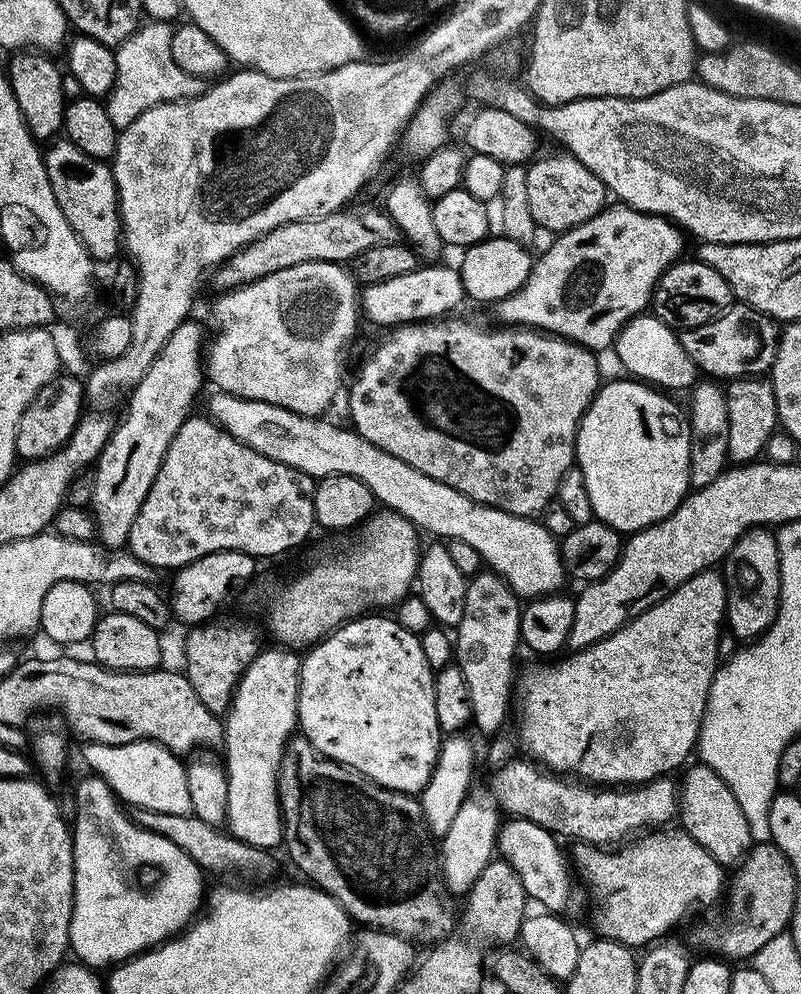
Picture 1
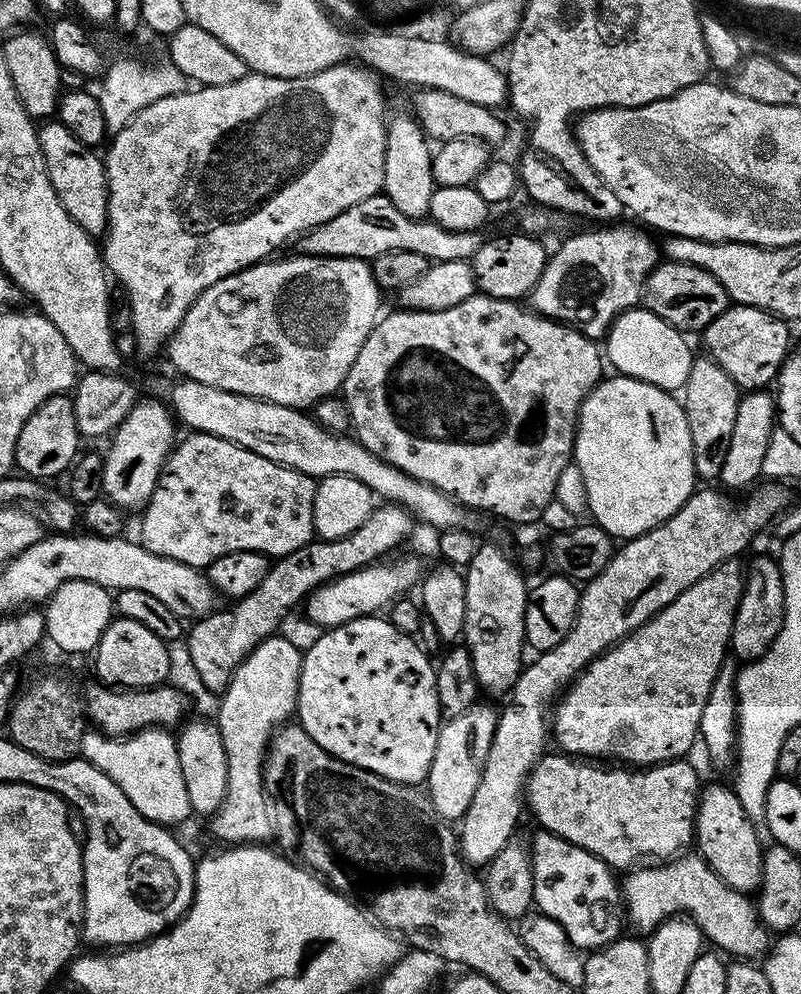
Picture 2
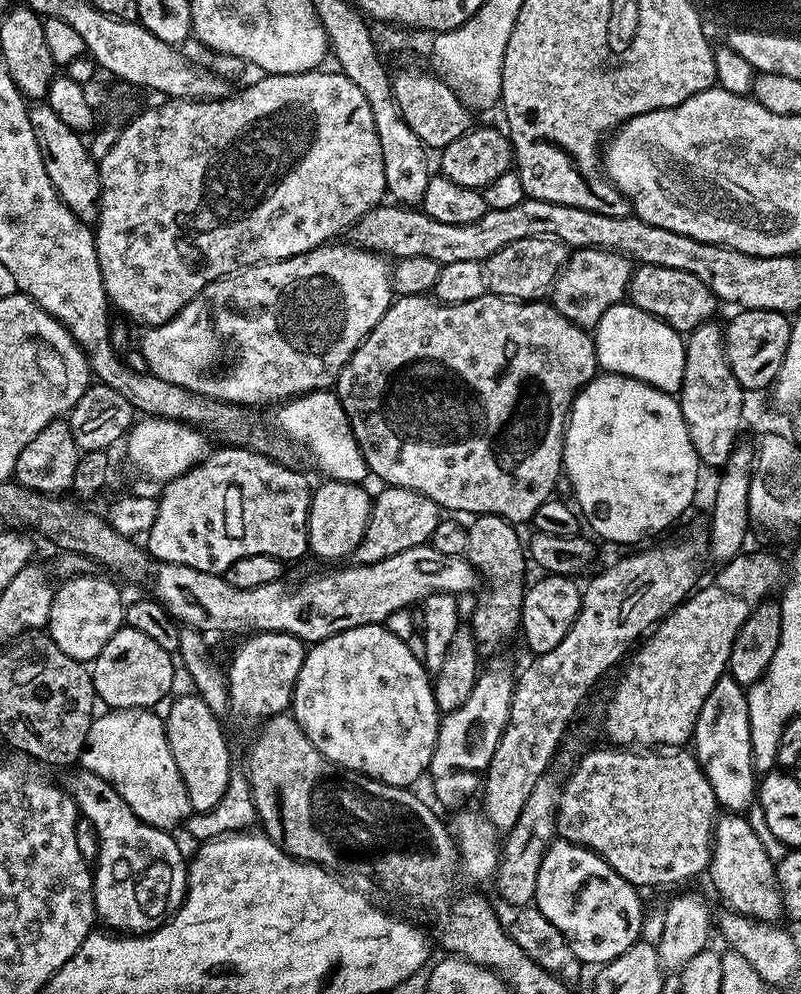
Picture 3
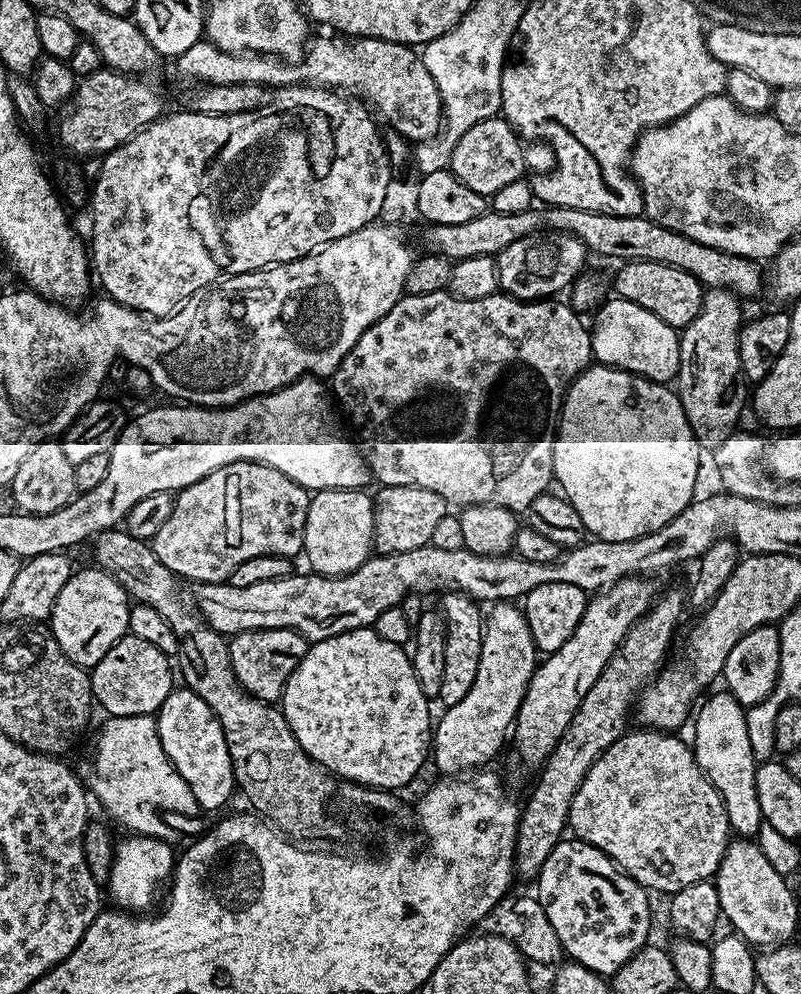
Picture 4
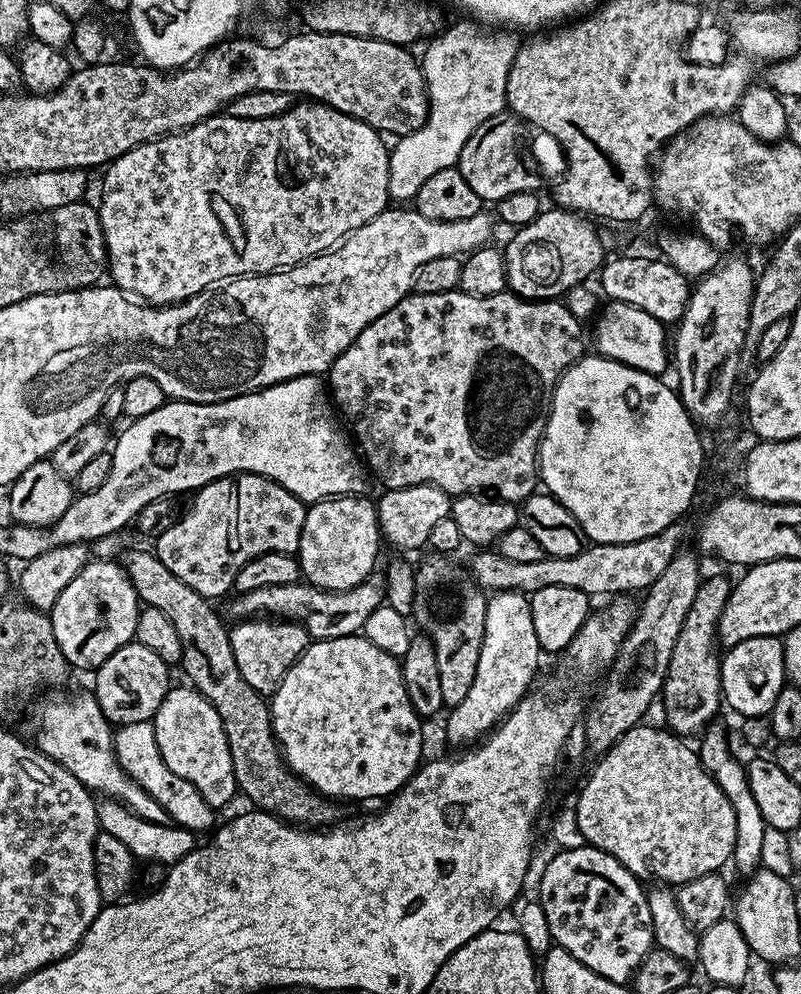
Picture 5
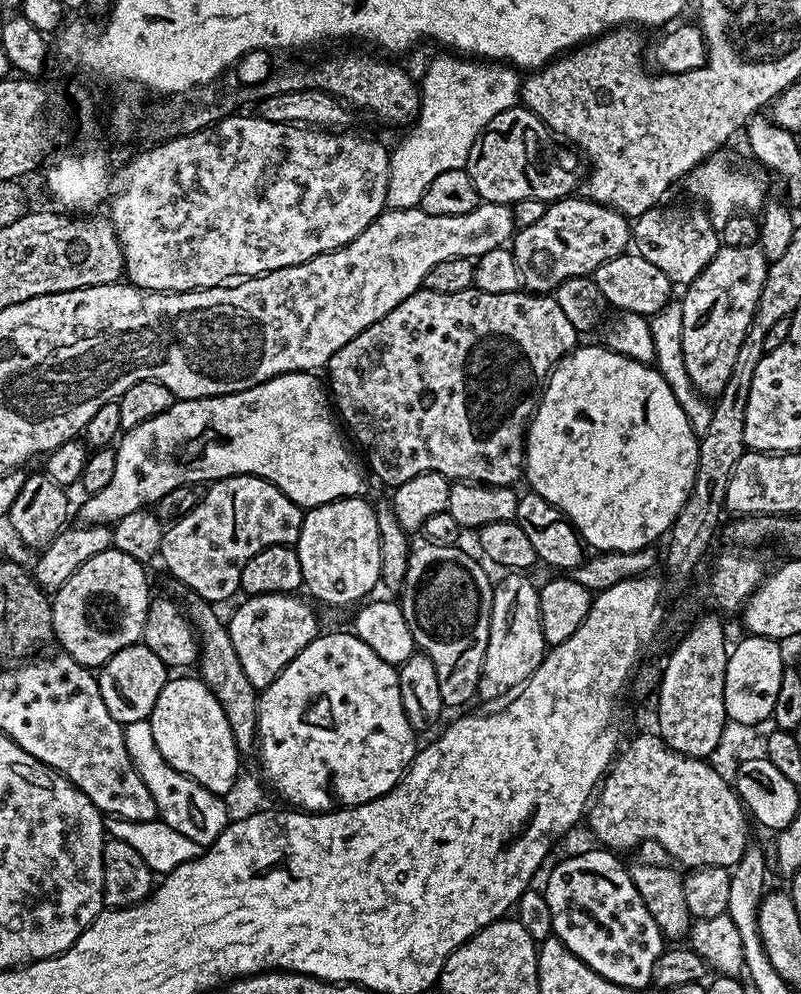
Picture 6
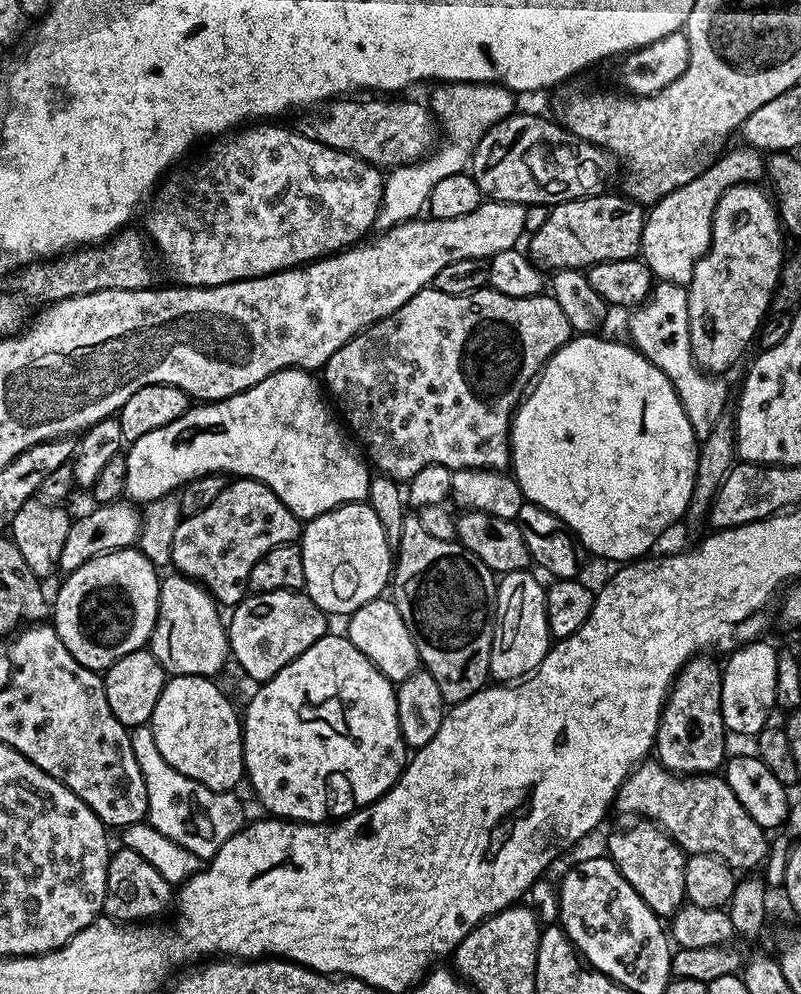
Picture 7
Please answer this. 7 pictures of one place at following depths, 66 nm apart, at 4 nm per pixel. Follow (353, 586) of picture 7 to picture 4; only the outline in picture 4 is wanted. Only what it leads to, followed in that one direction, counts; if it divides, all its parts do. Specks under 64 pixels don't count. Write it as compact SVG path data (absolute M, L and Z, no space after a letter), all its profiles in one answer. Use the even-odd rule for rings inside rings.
M326 488L323 492L315 493L308 501L308 513L306 514L306 530L304 531L303 559L308 559L308 564L317 576L345 576L358 566L368 561L373 555L374 545L372 535L374 534L374 500L364 490L353 490L350 488Z

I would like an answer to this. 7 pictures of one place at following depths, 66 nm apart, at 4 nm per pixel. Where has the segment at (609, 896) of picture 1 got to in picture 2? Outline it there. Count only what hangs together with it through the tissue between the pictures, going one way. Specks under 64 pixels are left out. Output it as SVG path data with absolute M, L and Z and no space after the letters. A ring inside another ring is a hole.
M688 855L655 866L637 867L625 875L629 875L625 880L623 877L622 899L631 927L633 924L644 934L650 934L662 921L683 914L700 927L709 945L717 944L712 946L721 953L729 952L732 958L756 958L752 956L767 953L770 933L761 924L755 903L745 893L722 882L703 856Z

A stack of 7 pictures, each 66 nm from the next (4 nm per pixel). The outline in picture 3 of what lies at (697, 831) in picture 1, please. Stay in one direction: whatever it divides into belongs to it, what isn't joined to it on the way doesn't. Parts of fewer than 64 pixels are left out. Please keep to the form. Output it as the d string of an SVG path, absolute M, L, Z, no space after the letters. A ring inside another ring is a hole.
M724 814L717 819L712 830L712 861L708 863L707 879L712 879L716 892L728 903L727 907L743 916L751 916L753 920L763 922L776 922L781 919L780 887L776 881L776 866L766 849L762 846L761 839L754 834L754 829L744 814Z

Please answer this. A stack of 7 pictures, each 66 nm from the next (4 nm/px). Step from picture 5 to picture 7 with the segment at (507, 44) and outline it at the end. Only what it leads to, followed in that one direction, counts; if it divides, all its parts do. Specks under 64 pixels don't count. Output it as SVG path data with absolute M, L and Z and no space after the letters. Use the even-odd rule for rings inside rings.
M442 82L433 88L435 89L431 98L428 98L428 104L442 131L441 144L424 160L404 164L387 173L383 202L373 224L375 233L387 232L394 225L415 219L427 205L435 183L452 174L465 171L469 167L472 151L480 141L480 135L490 125L498 123L508 115L513 115L517 107L515 93L504 85Z

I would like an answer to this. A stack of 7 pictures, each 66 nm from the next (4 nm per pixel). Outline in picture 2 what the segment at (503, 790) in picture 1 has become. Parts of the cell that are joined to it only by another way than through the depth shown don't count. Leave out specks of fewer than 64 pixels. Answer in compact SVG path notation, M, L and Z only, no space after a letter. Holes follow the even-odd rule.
M555 755L541 756L524 786L527 811L529 808L536 815L543 831L552 832L566 842L594 854L613 870L628 870L645 862L677 859L687 849L684 847L693 843L696 835L696 804L700 801L702 779L687 764L687 759L667 760L664 764L640 766L633 770L628 766L601 766L588 758Z

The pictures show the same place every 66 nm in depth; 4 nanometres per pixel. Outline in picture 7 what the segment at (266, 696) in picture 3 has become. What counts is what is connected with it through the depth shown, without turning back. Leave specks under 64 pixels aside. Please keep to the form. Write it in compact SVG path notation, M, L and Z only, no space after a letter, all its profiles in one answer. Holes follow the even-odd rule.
M274 590L245 595L226 620L231 659L255 682L274 678L329 631L329 617L303 591Z

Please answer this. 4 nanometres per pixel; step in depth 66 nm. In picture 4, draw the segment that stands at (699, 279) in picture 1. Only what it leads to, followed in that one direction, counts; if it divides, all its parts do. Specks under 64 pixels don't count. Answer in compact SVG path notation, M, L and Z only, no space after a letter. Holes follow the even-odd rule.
M629 260L617 268L620 269L616 272L615 295L650 310L655 317L675 330L683 330L690 322L694 322L698 310L702 310L706 289L698 278L694 278L694 274L686 274L686 270L645 260Z

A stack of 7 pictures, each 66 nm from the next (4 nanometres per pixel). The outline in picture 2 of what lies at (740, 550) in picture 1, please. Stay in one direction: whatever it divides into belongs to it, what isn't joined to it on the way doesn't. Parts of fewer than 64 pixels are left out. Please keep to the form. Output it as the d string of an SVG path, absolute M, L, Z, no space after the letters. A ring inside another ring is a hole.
M756 556L746 564L744 592L734 614L734 626L730 641L731 655L737 661L756 660L766 654L768 647L778 638L784 621L784 580L780 577L780 566L775 559L768 556Z

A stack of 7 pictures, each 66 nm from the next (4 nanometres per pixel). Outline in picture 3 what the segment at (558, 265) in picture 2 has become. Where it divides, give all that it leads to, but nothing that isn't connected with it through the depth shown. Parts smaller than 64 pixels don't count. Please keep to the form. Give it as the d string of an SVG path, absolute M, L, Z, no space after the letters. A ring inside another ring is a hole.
M577 248L556 275L550 289L550 303L579 328L595 329L602 314L627 297L633 271L633 261L620 252L605 248Z

